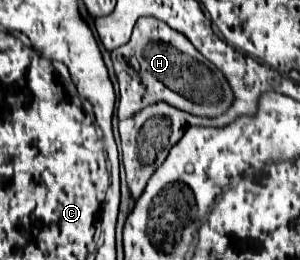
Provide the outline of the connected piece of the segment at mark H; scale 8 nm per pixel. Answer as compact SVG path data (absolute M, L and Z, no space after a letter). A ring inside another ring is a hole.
M141 17L135 25L131 41L123 47L113 49L111 59L117 81L119 81L119 107L117 107L119 121L129 119L137 111L141 111L153 103L159 103L159 101L171 103L173 107L177 107L181 111L189 111L191 115L197 115L197 117L219 117L233 105L233 91L225 83L225 75L221 75L221 71L217 71L217 67L213 67L213 63L209 63L189 43L189 39L185 35L181 35L179 31L173 31L167 23L163 23L155 17Z

